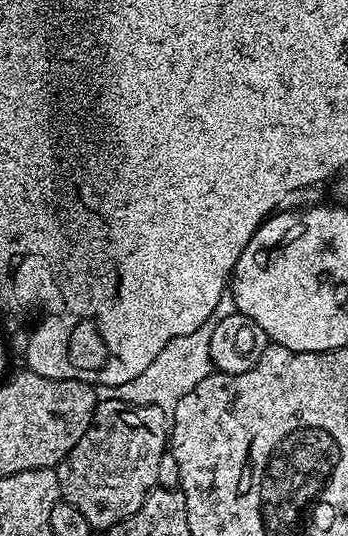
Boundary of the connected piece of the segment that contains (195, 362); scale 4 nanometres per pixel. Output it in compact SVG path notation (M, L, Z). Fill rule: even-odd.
M226 292L218 300L218 308L214 308L214 312L210 312L210 320L206 320L206 324L202 328L198 328L186 336L178 336L174 340L170 340L170 344L166 344L166 348L162 348L162 352L158 352L158 356L154 356L154 364L150 364L150 368L146 368L146 372L142 372L142 376L138 376L126 384L95 387L97 399L113 398L123 402L132 402L135 406L157 406L165 412L170 412L176 407L178 400L182 400L182 396L186 396L186 392L190 392L190 388L194 388L199 382L206 380L208 374L213 373L214 367L208 347L210 336L214 336L214 328L218 324L222 324L222 320L226 320L226 316L234 313L237 313L236 302L232 299L231 293Z

